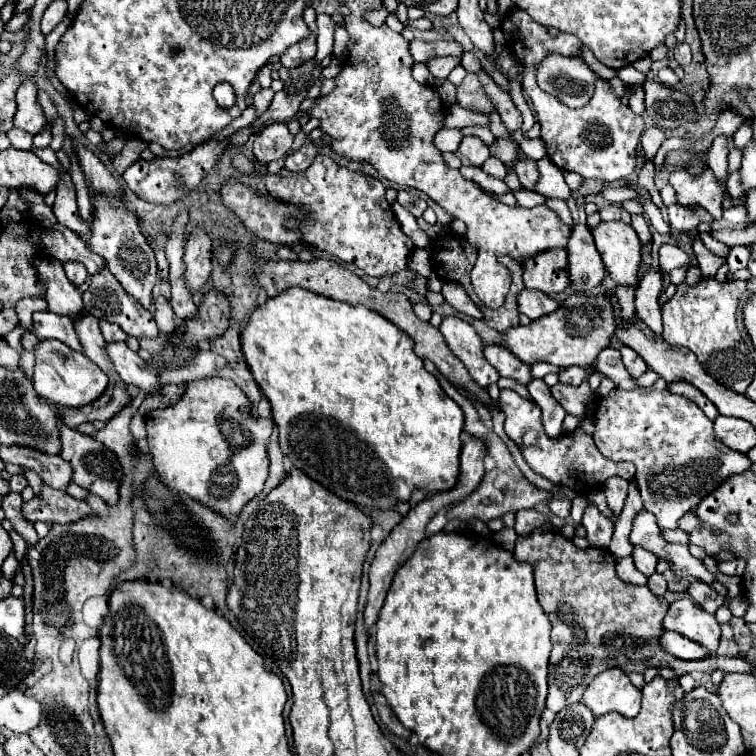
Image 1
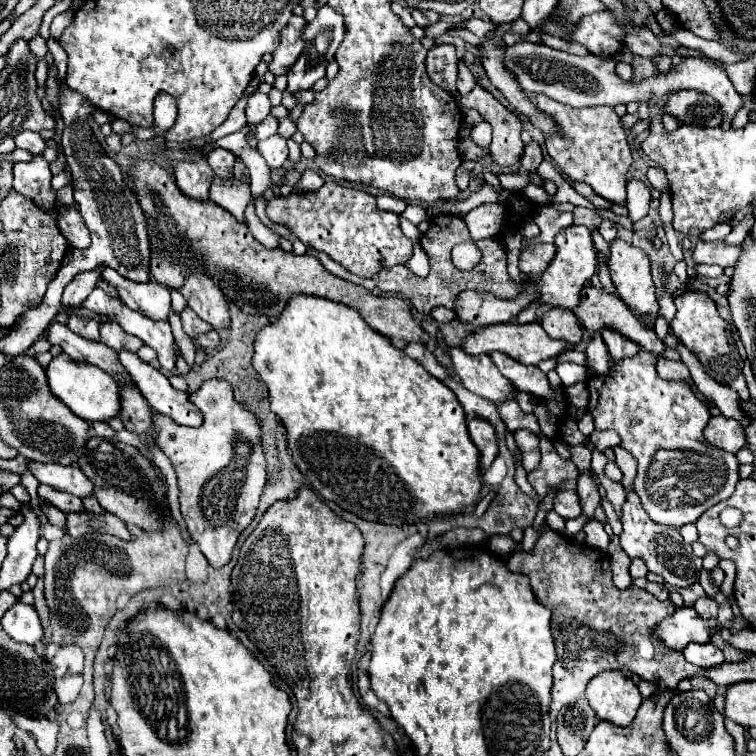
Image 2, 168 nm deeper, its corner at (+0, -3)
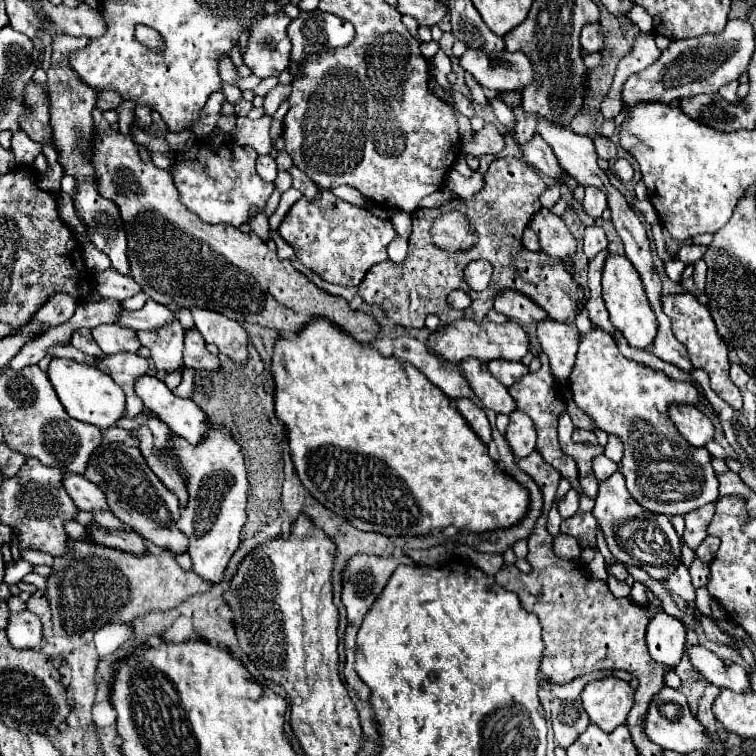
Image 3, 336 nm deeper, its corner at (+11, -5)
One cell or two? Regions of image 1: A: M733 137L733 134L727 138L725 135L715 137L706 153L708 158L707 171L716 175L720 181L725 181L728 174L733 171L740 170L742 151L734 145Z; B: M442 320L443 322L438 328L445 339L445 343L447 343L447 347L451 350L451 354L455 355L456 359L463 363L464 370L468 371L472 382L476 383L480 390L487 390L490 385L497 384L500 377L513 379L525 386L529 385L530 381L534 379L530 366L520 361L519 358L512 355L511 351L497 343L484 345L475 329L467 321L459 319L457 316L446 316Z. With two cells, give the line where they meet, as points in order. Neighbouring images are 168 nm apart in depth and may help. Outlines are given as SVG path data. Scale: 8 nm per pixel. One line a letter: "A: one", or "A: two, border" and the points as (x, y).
A: two, border (727, 138), (727, 156), (727, 174)
B: two, border (484, 345), (482, 348), (484, 358), (500, 376)

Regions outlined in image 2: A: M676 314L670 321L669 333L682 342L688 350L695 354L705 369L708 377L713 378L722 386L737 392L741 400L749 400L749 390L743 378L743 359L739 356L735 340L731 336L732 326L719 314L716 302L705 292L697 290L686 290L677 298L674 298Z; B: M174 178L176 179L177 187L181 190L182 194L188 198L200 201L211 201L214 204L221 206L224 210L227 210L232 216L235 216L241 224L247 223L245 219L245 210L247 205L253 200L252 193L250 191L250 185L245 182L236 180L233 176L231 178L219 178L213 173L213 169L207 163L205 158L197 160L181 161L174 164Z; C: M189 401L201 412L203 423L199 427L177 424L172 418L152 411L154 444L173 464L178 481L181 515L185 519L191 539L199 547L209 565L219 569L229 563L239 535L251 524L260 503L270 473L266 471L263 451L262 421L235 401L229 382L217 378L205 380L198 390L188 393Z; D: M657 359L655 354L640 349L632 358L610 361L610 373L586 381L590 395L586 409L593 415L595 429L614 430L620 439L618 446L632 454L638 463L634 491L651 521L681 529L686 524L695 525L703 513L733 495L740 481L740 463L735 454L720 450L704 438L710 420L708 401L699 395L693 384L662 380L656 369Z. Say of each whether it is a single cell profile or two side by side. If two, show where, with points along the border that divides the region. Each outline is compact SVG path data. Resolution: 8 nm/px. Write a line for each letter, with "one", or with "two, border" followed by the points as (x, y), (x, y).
A: one
B: two, border (216, 176), (208, 187), (208, 198), (210, 200)
C: one
D: one

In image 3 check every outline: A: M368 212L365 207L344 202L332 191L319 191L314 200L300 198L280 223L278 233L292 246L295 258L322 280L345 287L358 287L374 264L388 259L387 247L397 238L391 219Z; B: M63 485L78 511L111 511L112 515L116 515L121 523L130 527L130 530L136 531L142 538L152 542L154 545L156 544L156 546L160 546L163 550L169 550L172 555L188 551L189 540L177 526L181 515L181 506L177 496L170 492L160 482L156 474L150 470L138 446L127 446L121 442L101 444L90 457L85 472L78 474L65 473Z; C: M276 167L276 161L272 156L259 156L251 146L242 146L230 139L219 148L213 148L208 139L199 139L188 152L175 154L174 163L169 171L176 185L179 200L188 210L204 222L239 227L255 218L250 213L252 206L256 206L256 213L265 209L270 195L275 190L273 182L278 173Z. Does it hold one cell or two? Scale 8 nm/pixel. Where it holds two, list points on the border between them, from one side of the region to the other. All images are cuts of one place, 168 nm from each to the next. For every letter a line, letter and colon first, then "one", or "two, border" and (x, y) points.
A: one
B: two, border (82, 474), (101, 489), (106, 496), (110, 510)
C: two, border (258, 155), (254, 164), (255, 171), (265, 181), (272, 183)

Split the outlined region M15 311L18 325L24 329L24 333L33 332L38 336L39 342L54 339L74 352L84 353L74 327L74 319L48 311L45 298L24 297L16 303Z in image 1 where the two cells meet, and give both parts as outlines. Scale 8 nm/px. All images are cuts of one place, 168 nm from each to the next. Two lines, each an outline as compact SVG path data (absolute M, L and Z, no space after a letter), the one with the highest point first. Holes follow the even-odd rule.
M28 298L20 299L15 305L18 325L24 329L24 333L34 332L34 322L32 315L35 312L48 310L48 304L45 298Z
M48 310L35 312L32 318L33 333L38 336L39 342L54 339L67 345L74 352L84 353L79 334L74 327L74 319Z

